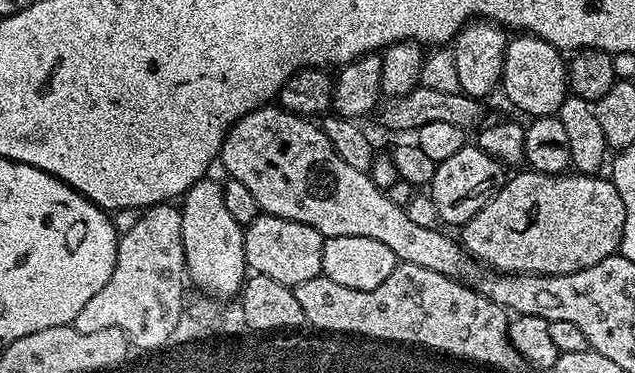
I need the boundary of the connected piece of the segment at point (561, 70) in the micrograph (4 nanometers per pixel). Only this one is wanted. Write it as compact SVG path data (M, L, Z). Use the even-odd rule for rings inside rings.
M520 34L509 39L507 48L504 49L504 74L502 77L502 92L508 95L508 100L520 112L525 112L525 117L555 116L563 102L570 95L568 90L568 65L561 49L555 48L550 42L531 34Z

